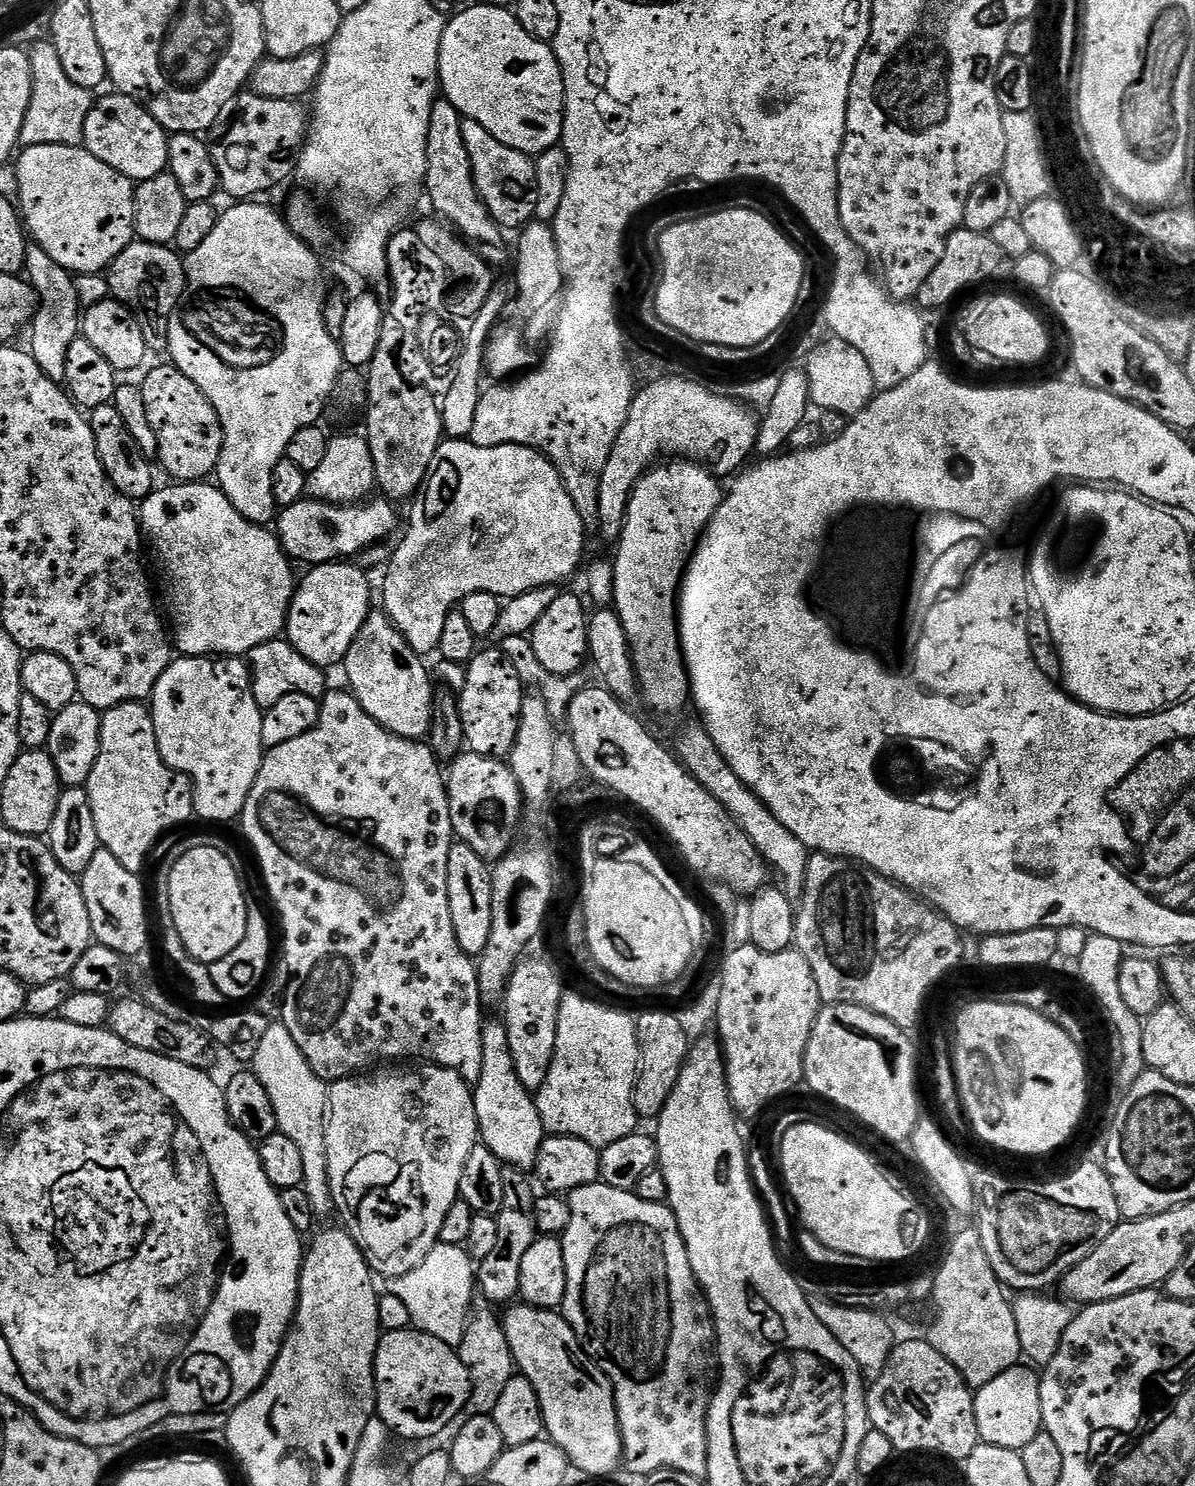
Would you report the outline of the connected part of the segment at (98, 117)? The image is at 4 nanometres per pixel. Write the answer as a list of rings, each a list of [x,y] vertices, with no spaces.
[[[111,94],[93,103],[85,122],[83,147],[94,158],[106,162],[118,174],[133,182],[149,180],[166,171],[169,133],[153,118],[144,105],[128,96]]]

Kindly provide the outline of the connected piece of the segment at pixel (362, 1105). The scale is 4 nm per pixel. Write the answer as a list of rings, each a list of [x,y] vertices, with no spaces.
[[[427,1062],[421,1063],[419,1066],[412,1066],[416,1068],[404,1068],[408,1066],[388,1066],[385,1072],[373,1071],[371,1074],[357,1074],[355,1076],[347,1076],[345,1080],[331,1081],[328,1089],[328,1129],[326,1130],[326,1162],[330,1170],[330,1190],[332,1191],[332,1203],[335,1211],[340,1212],[343,1227],[352,1235],[354,1242],[359,1246],[360,1252],[366,1258],[368,1267],[372,1269],[377,1277],[380,1276],[400,1276],[406,1278],[415,1267],[418,1267],[424,1258],[430,1254],[433,1248],[437,1247],[440,1239],[440,1231],[442,1230],[442,1222],[446,1218],[446,1214],[450,1210],[450,1206],[454,1206],[454,1202],[460,1199],[460,1183],[462,1182],[462,1170],[466,1166],[466,1158],[470,1158],[470,1150],[474,1150],[474,1146],[478,1143],[480,1135],[480,1127],[476,1121],[476,1107],[474,1106],[474,1092],[466,1081],[454,1070],[449,1068],[442,1068],[439,1064],[429,1064]]]

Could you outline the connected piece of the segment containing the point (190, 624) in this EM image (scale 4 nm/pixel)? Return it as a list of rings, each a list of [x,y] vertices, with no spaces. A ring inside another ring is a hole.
[[[172,482],[169,485],[152,491],[139,505],[138,515],[143,535],[147,543],[148,540],[152,543],[152,552],[160,563],[175,651],[181,657],[247,657],[249,652],[277,639],[285,631],[298,583],[298,576],[292,573],[293,561],[284,552],[277,533],[242,518],[215,483]]]

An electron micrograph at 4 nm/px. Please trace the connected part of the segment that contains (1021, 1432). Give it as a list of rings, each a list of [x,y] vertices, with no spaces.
[[[1017,1366],[998,1374],[998,1378],[994,1378],[992,1382],[986,1382],[986,1386],[982,1386],[975,1393],[978,1434],[983,1443],[1019,1450],[1026,1446],[1026,1442],[1030,1442],[1030,1438],[1034,1438],[1042,1430],[1040,1378],[1035,1371],[1031,1372],[1033,1371],[1031,1367],[1028,1367],[1029,1369],[1024,1367],[1028,1366]]]

